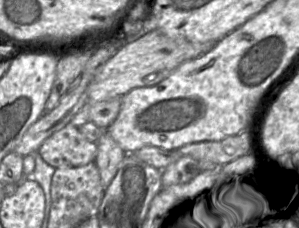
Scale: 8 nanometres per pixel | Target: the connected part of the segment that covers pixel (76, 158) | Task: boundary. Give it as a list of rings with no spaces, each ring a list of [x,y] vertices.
[[[68,123],[46,138],[37,152],[54,168],[79,167],[94,162],[97,143],[88,141],[77,127]]]

